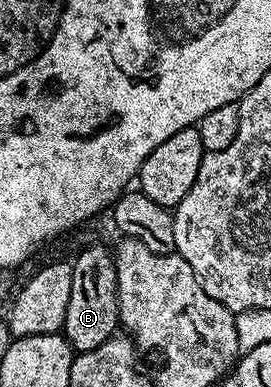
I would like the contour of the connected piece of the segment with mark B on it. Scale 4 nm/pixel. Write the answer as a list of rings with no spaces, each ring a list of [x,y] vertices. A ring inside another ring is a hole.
[[[92,245],[71,262],[70,304],[66,307],[66,319],[62,336],[76,353],[94,351],[118,329],[120,308],[116,302],[116,263],[111,252],[100,245]]]

